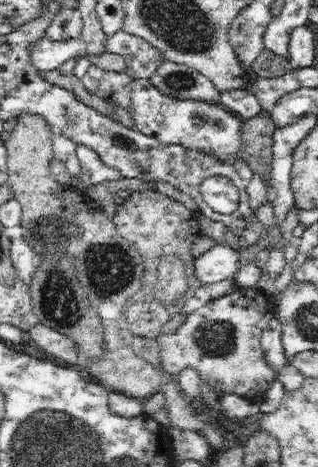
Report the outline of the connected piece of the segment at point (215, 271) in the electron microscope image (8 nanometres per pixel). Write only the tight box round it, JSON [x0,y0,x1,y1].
[194,243,240,284]

